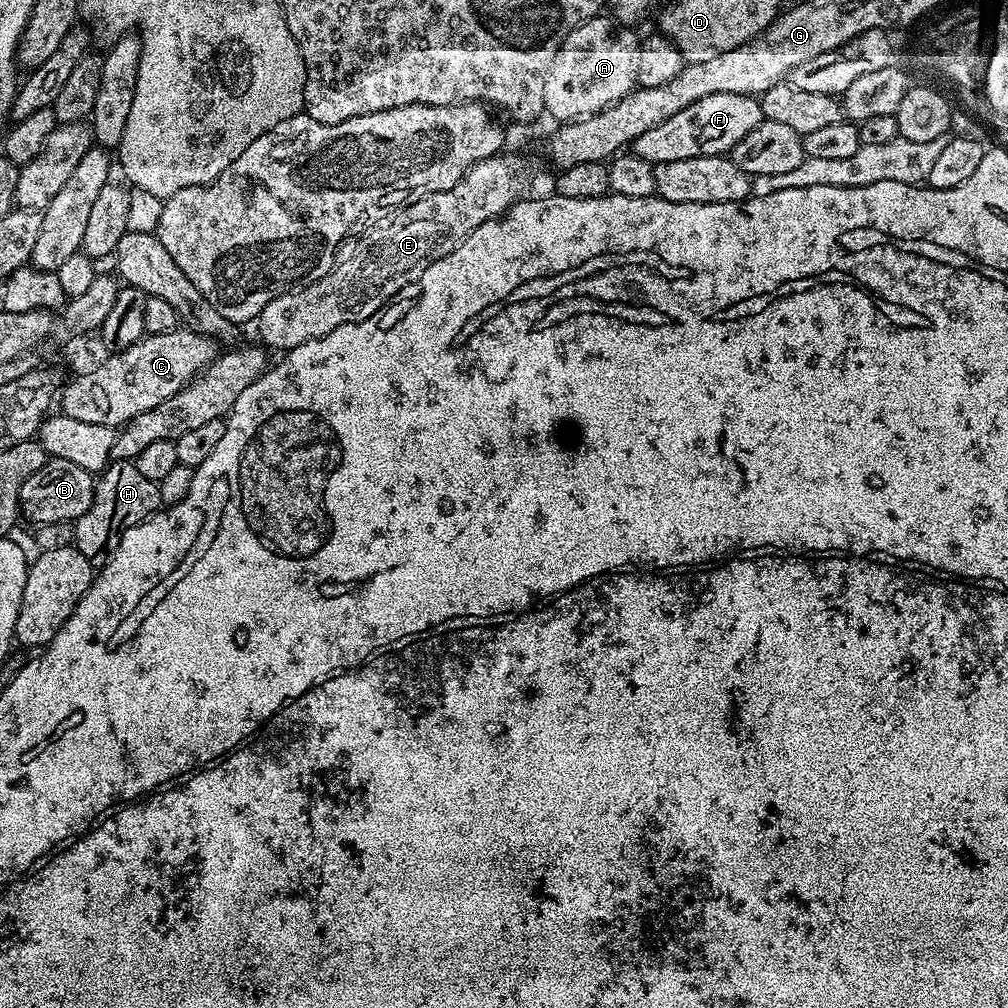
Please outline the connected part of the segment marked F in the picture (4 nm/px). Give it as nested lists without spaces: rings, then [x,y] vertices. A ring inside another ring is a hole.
[[[709,94],[707,98],[698,98],[698,102],[694,102],[694,106],[686,106],[686,110],[678,110],[678,114],[673,114],[670,118],[666,118],[666,122],[662,122],[662,126],[654,126],[654,130],[646,130],[646,134],[638,134],[638,138],[633,140],[630,145],[630,151],[638,154],[638,158],[646,158],[646,162],[650,162],[654,166],[662,162],[679,162],[682,158],[723,156],[731,153],[732,148],[738,146],[738,142],[742,142],[742,138],[746,138],[746,134],[750,134],[750,130],[754,130],[754,126],[758,126],[763,121],[764,115],[760,109],[760,102],[757,97],[747,96],[746,94]]]

